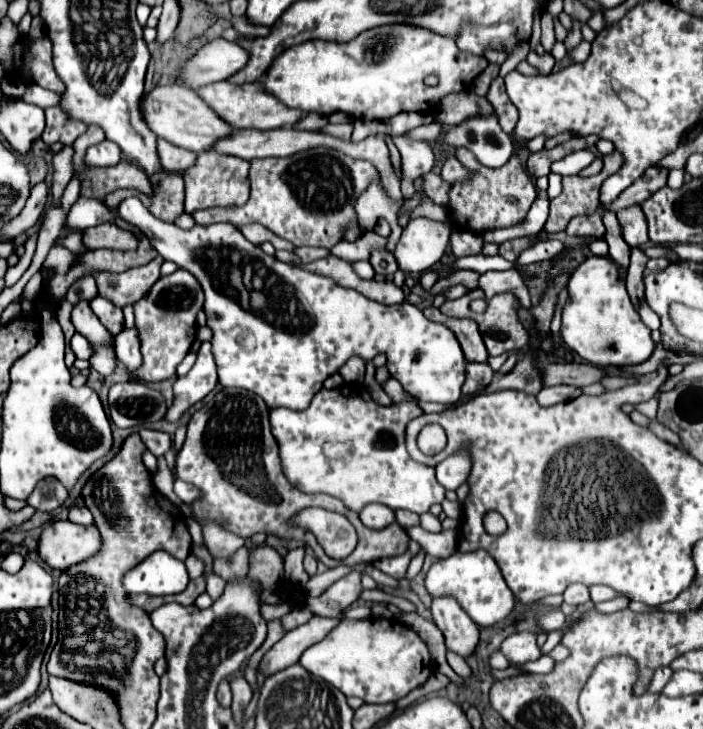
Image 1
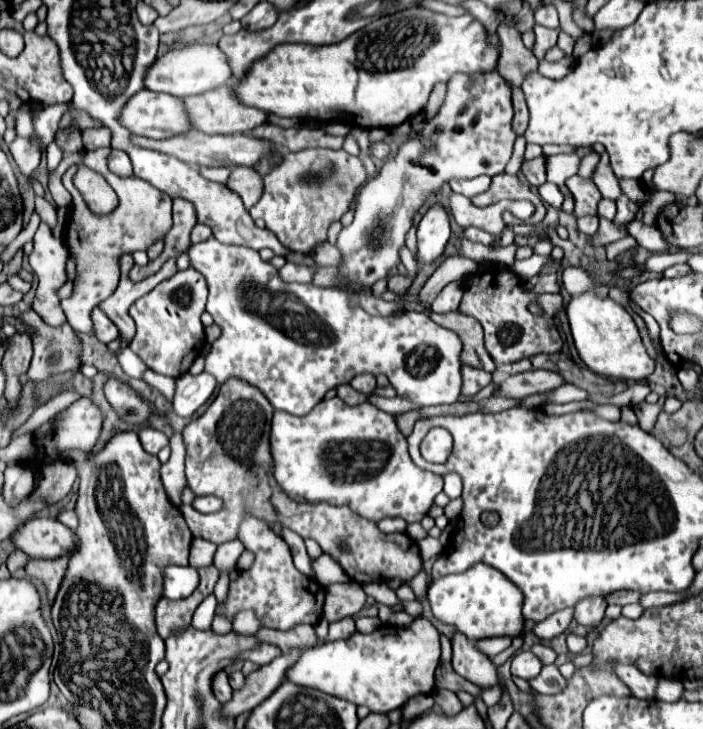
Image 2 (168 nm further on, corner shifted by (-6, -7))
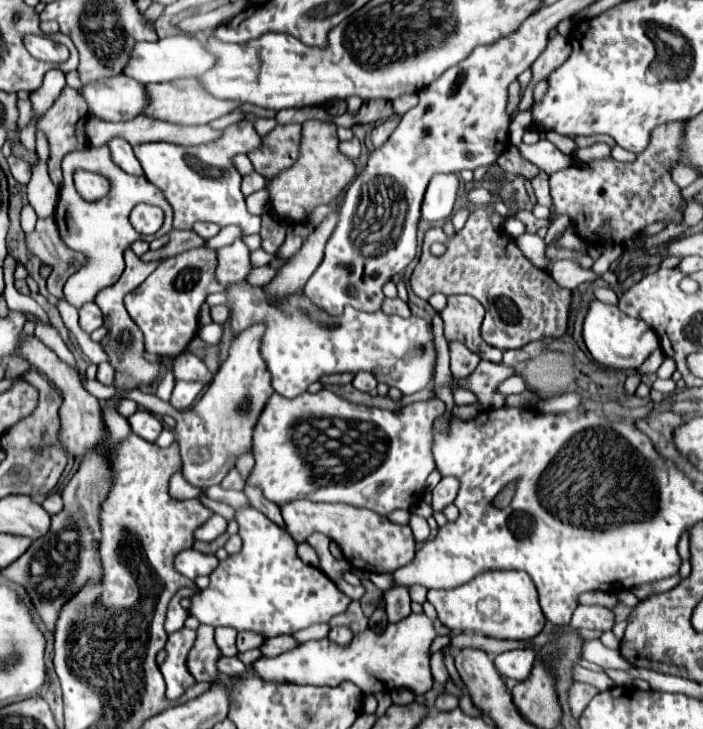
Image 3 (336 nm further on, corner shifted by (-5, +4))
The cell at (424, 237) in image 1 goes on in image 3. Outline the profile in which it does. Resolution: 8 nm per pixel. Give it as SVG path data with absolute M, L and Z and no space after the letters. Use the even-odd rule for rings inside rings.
M434 175L422 201L422 219L428 223L444 223L450 219L458 191L456 175Z

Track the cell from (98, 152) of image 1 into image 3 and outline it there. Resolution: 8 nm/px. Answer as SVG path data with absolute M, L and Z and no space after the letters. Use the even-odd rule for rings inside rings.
M114 137L108 141L108 149L112 153L112 161L126 173L132 173L132 175L142 175L142 167L138 165L138 159L134 157L134 151L132 151L132 145L126 141L126 139L120 139L120 137Z

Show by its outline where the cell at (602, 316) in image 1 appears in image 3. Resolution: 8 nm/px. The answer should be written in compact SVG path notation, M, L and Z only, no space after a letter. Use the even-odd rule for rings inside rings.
M598 299L590 301L588 313L584 317L582 337L592 357L600 365L610 367L610 369L638 369L648 359L648 355L660 345L658 335L646 321L634 319L622 313L618 305L608 305Z

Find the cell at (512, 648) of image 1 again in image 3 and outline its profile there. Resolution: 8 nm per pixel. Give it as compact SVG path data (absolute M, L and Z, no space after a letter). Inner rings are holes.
M514 649L496 655L494 665L500 675L516 681L524 681L530 677L534 661L536 661L536 653L532 649Z

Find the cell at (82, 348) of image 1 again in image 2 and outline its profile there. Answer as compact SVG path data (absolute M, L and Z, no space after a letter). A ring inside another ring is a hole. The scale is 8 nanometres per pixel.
M125 348L125 350L119 350L115 352L117 358L119 358L119 364L123 368L123 372L131 378L141 378L143 372L147 370L147 366L143 364L143 360L139 360L139 356L131 350L131 348Z

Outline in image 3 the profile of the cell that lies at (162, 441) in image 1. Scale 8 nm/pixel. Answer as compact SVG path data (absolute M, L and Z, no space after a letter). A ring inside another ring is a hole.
M136 411L132 417L128 417L128 423L136 435L140 435L150 443L154 443L164 429L162 421L150 411Z

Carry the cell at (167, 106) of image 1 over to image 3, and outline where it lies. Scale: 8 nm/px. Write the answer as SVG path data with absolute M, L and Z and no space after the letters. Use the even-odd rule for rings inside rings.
M126 75L112 77L110 81L96 81L80 91L88 103L90 113L106 121L130 121L144 115L150 105L146 87Z

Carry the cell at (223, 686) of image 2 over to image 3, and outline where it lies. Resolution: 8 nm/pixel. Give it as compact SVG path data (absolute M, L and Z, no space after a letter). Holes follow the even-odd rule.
M200 625L196 633L198 633L198 641L194 643L194 649L190 651L190 673L196 681L216 683L218 679L216 663L222 657L222 651L218 649L214 641L214 627Z

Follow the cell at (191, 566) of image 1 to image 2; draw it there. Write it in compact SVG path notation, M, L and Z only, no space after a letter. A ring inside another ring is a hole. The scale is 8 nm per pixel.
M195 538L191 544L191 558L189 564L193 568L201 568L201 566L211 566L213 564L213 554L217 550L217 544L209 542L209 540L199 540Z

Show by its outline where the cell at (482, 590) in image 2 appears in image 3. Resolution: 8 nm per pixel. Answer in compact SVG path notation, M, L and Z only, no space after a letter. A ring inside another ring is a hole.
M486 571L456 589L430 589L428 601L436 607L438 619L448 629L460 633L528 641L544 629L544 613L538 609L538 593L534 593L534 583L522 571Z

